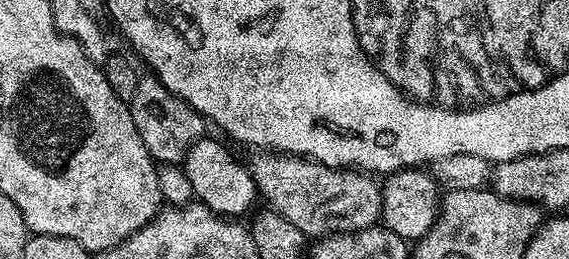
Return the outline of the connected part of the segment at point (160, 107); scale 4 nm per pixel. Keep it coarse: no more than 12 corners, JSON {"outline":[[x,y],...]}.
{"outline":[[147,73],[129,100],[159,165],[179,165],[205,120]]}

